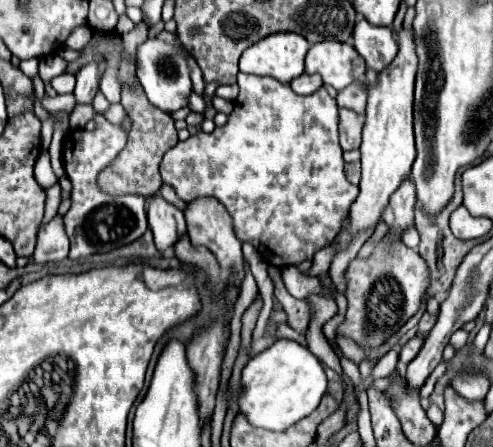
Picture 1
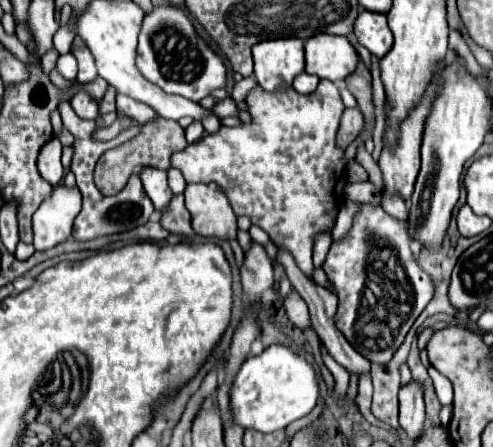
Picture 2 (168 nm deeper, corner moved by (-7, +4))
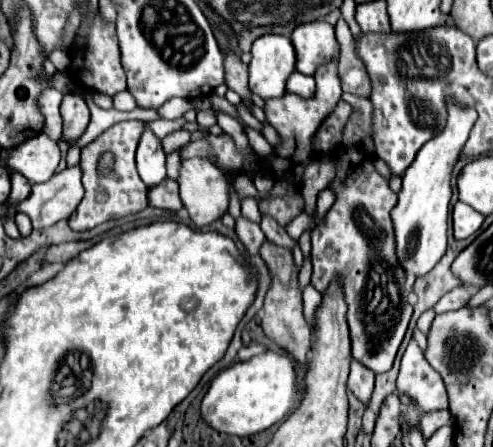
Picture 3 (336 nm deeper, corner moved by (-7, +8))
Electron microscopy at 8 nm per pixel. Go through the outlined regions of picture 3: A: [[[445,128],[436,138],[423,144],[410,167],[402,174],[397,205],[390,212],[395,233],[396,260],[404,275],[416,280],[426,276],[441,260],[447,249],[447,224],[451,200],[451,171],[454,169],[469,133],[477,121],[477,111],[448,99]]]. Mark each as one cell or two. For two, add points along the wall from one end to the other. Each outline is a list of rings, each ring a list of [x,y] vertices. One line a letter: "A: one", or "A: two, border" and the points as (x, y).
A: one

